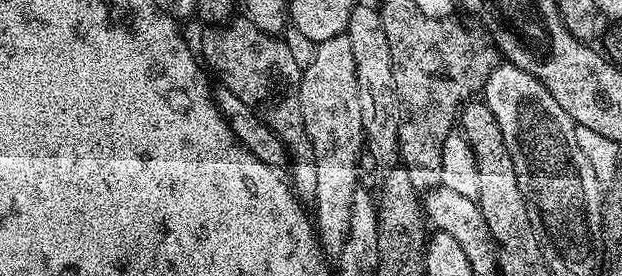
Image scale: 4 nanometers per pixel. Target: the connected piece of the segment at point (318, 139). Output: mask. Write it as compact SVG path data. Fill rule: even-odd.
M347 34L317 43L314 62L303 65L300 74L300 105L310 146L314 146L314 162L318 166L314 231L323 255L336 258L346 242L350 202L358 187L356 163L360 160L360 148L362 152L366 144L358 102L358 75Z

